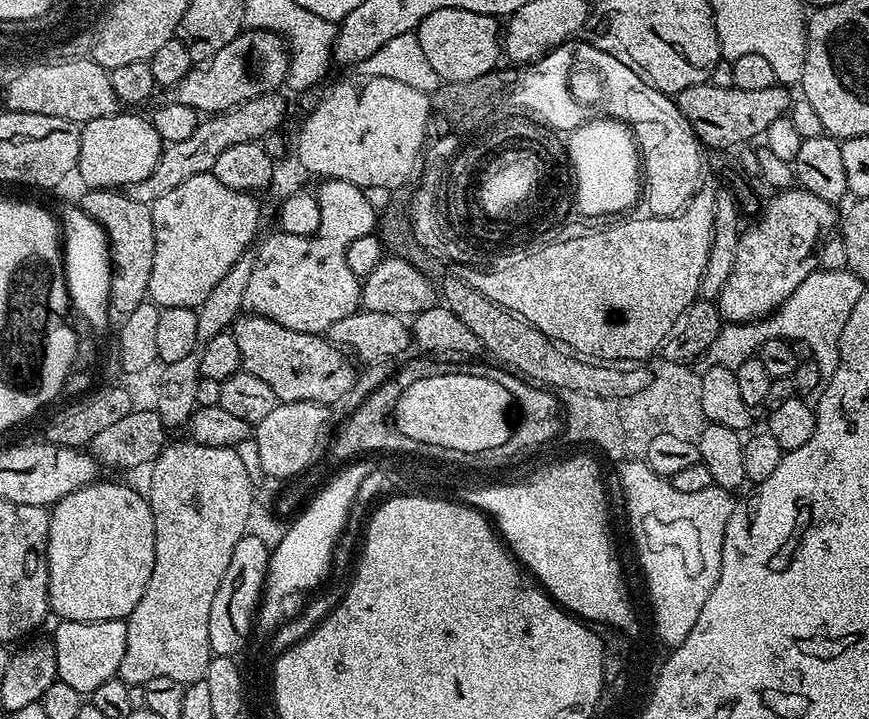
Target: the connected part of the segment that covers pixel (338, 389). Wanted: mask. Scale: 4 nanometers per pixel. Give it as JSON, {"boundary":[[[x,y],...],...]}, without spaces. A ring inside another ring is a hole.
{"boundary":[[[255,314],[241,315],[230,331],[234,342],[238,342],[243,371],[254,374],[254,378],[262,378],[262,382],[274,390],[277,401],[318,402],[332,406],[355,384],[357,365],[345,349],[337,348],[323,335],[290,330]]]}

